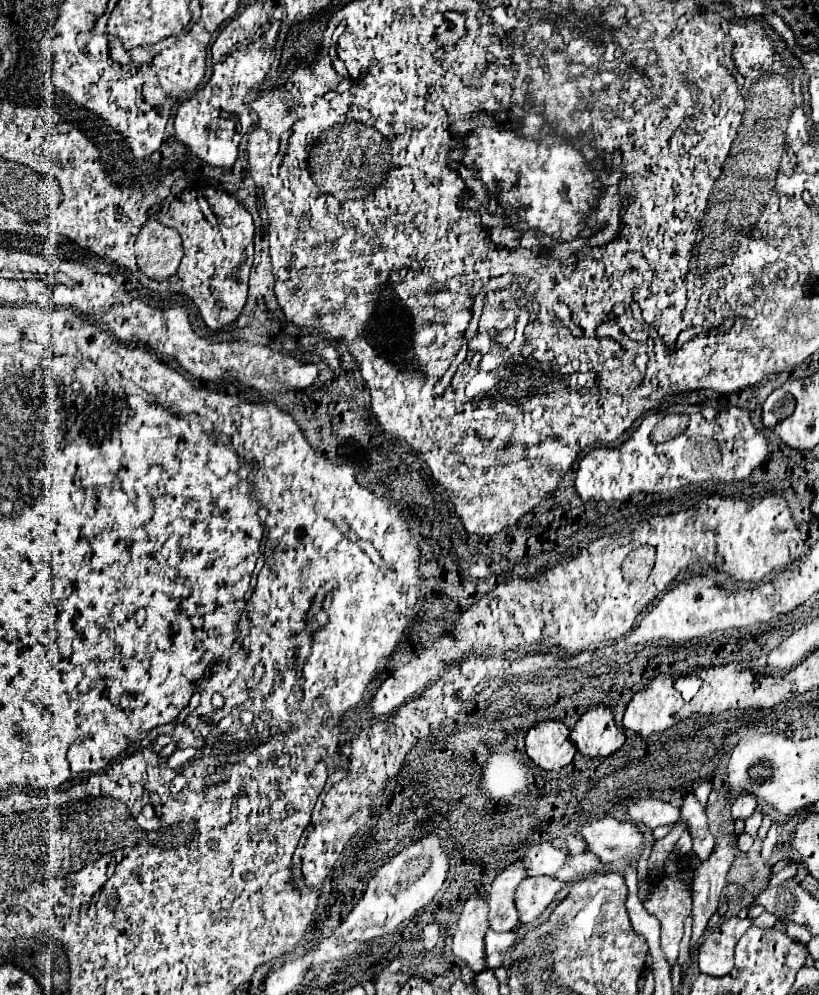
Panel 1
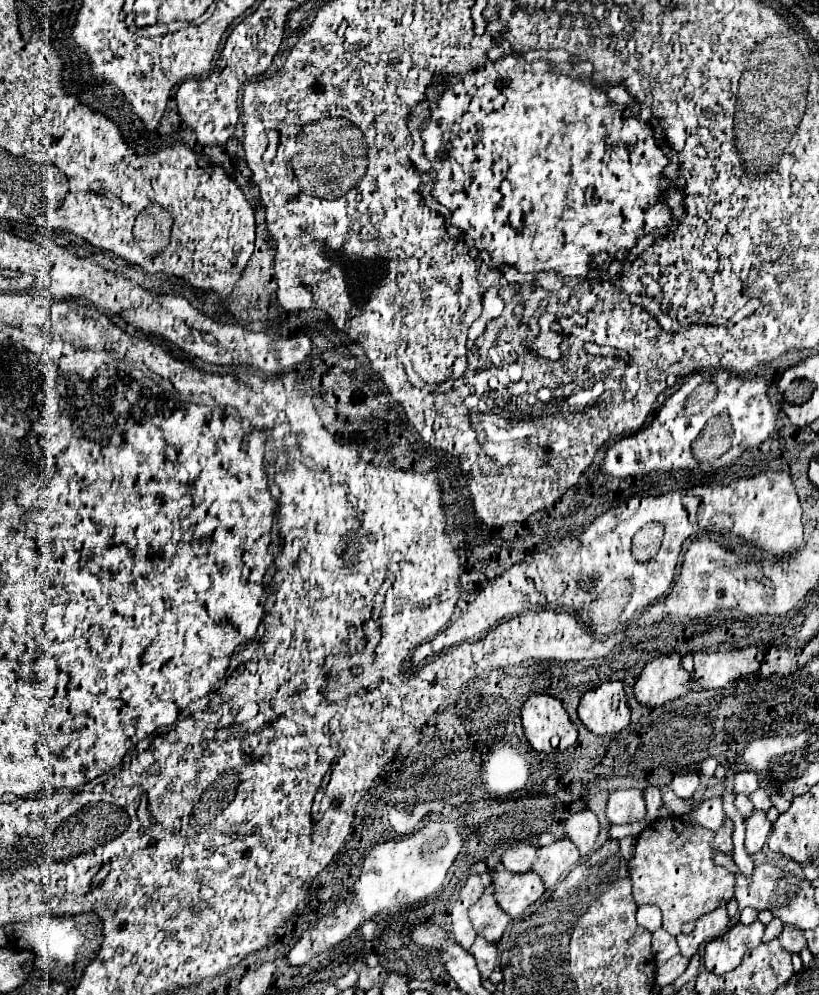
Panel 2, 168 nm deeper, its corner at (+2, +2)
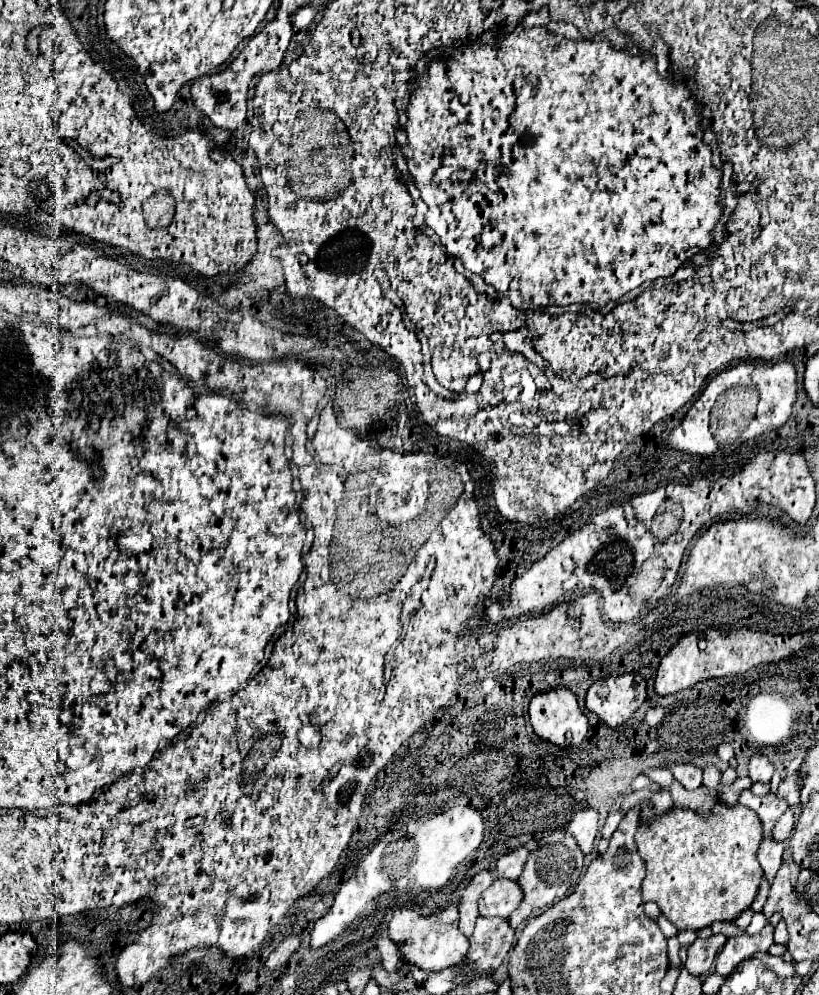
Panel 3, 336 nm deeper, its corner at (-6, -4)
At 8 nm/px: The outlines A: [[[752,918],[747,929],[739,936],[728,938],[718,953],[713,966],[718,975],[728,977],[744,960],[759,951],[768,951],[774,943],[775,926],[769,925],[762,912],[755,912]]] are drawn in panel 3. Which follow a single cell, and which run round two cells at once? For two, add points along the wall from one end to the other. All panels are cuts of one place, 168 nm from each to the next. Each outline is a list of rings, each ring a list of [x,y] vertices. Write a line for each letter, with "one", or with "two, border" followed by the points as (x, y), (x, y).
A: two, border (766, 921), (758, 932), (744, 932)

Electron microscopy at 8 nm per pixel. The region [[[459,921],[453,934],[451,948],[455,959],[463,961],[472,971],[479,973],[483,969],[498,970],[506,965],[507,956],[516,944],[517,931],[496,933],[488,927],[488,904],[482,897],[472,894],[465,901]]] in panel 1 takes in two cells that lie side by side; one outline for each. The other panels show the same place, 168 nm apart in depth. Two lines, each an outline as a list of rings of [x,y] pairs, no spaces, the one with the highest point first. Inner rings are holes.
[[[472,894],[465,901],[453,934],[451,948],[455,959],[463,961],[472,971],[485,969],[484,935],[488,929],[488,904],[482,897]]]
[[[488,929],[484,935],[484,960],[485,968],[488,970],[498,970],[506,965],[507,956],[516,944],[517,931],[496,933]]]

